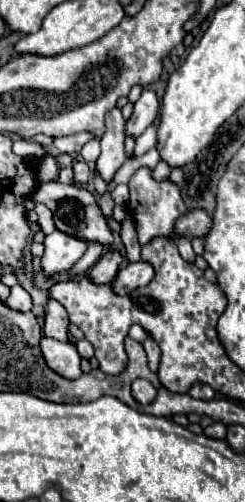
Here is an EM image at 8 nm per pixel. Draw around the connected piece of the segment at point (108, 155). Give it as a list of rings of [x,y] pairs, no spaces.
[[[114,107],[106,115],[106,133],[100,139],[102,141],[102,153],[96,161],[94,173],[102,177],[106,183],[110,183],[116,175],[116,171],[124,165],[124,117],[118,107]]]

